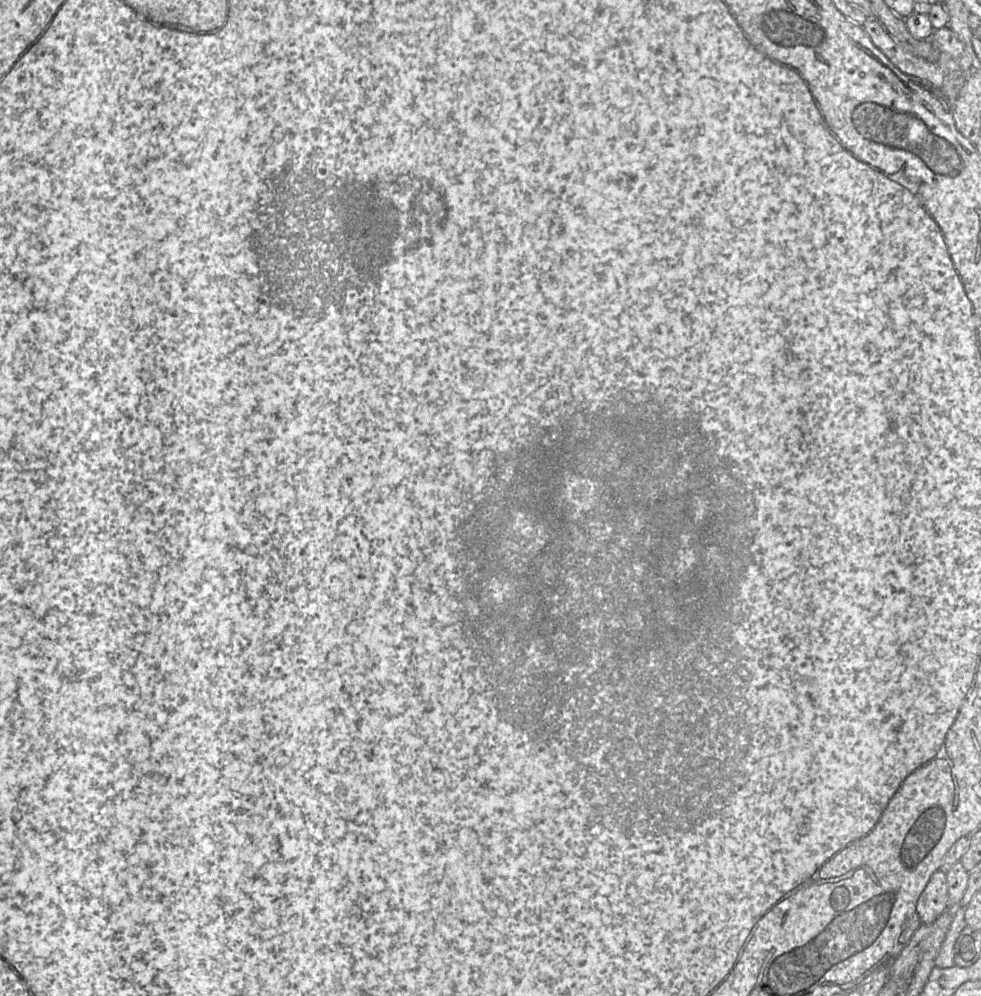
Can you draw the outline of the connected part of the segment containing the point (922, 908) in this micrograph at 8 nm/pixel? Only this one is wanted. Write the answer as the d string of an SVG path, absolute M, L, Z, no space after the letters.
M935 872L920 893L915 913L922 924L933 923L950 906L946 873Z

